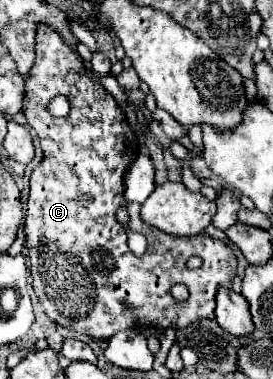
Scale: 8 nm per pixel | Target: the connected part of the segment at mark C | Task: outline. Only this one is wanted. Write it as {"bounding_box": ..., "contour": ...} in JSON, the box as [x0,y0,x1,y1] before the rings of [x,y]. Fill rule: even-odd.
{"bounding_box":[23,25,237,339],"contour":[[[41,25],[41,29],[37,31],[37,59],[33,63],[33,69],[29,71],[29,79],[25,79],[25,101],[23,101],[23,113],[29,121],[29,125],[35,129],[39,141],[41,141],[41,149],[43,149],[43,161],[41,165],[31,173],[31,195],[29,195],[29,201],[27,201],[27,249],[29,249],[29,269],[31,269],[31,277],[33,277],[33,289],[37,293],[37,299],[43,307],[43,311],[47,313],[47,317],[51,317],[57,325],[61,327],[67,327],[67,329],[75,329],[77,333],[83,333],[83,335],[89,335],[93,339],[111,339],[117,331],[123,331],[123,329],[131,329],[131,327],[139,327],[139,325],[149,325],[149,327],[159,327],[159,329],[169,329],[169,327],[175,327],[175,329],[183,329],[199,319],[213,319],[215,317],[215,295],[217,295],[217,289],[219,287],[231,287],[231,281],[235,277],[235,271],[237,271],[237,257],[235,253],[231,251],[231,247],[227,247],[223,241],[217,241],[209,235],[197,235],[197,237],[165,237],[165,233],[157,233],[157,229],[149,229],[141,219],[139,219],[139,209],[141,205],[139,203],[127,203],[127,209],[129,209],[129,219],[131,219],[131,229],[145,235],[147,239],[147,251],[137,257],[135,253],[131,253],[131,249],[127,247],[125,243],[125,229],[115,221],[115,211],[119,209],[119,205],[123,203],[123,177],[125,177],[125,169],[131,165],[131,161],[135,161],[137,157],[137,151],[139,151],[139,143],[137,143],[137,135],[135,131],[131,129],[131,125],[127,123],[127,117],[123,115],[123,111],[119,109],[117,101],[111,97],[111,93],[107,93],[103,89],[103,85],[97,85],[91,81],[89,73],[85,71],[85,65],[81,61],[81,57],[77,53],[73,53],[65,43],[61,43],[61,37],[57,37],[57,33],[53,33],[47,25]],[[57,95],[65,95],[69,99],[69,105],[71,105],[71,113],[63,119],[55,119],[47,113],[45,105],[57,97]],[[189,257],[201,257],[201,267],[199,269],[189,269],[187,267],[187,259]],[[175,283],[185,283],[189,287],[189,299],[185,303],[179,303],[173,299],[171,295],[171,287]]]}

